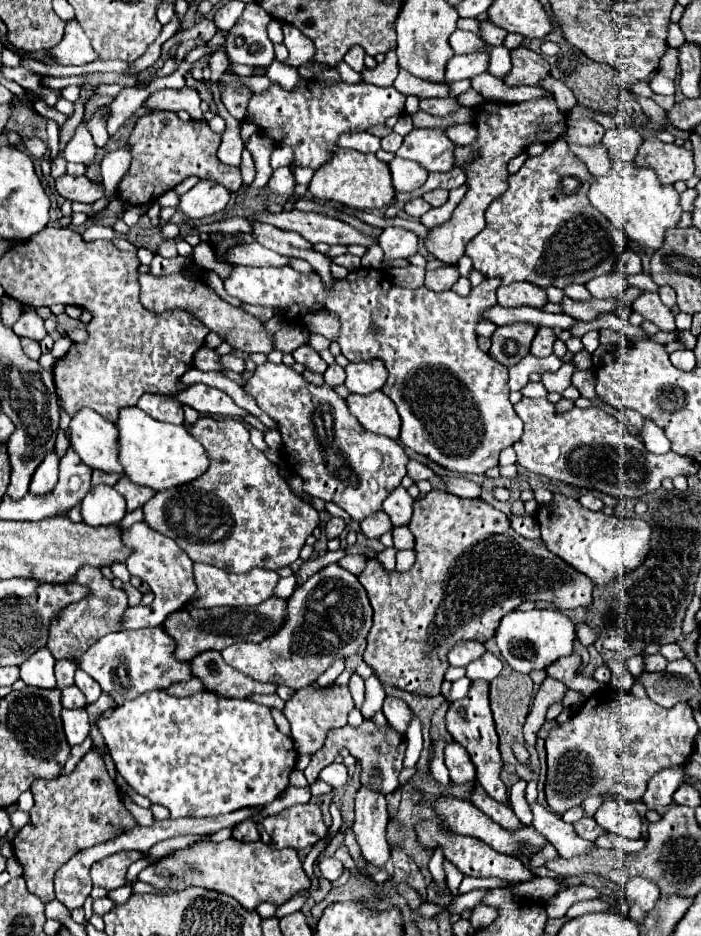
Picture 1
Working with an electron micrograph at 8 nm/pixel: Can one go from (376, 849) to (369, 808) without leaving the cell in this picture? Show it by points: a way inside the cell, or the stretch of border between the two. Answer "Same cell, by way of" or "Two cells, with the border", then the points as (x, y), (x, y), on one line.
Same cell, by way of (370, 836)

